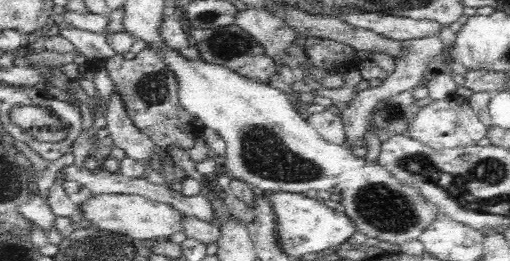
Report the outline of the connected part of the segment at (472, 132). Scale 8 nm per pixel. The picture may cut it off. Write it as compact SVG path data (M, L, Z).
M457 94L433 100L419 109L411 129L403 134L435 149L474 146L486 136L486 126L477 118L473 109L473 104L468 99Z

